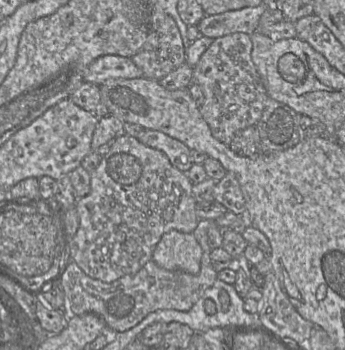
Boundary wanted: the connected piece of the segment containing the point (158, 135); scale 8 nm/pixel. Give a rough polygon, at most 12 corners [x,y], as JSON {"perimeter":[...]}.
{"perimeter":[[161,131],[137,139],[165,153],[184,173],[194,164],[191,149]]}

